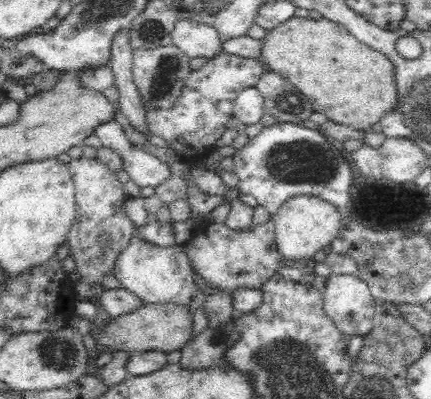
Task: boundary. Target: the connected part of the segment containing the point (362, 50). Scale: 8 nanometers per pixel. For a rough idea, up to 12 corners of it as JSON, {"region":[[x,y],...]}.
{"region":[[325,17],[260,54],[313,110],[361,132],[396,105],[393,63]]}

